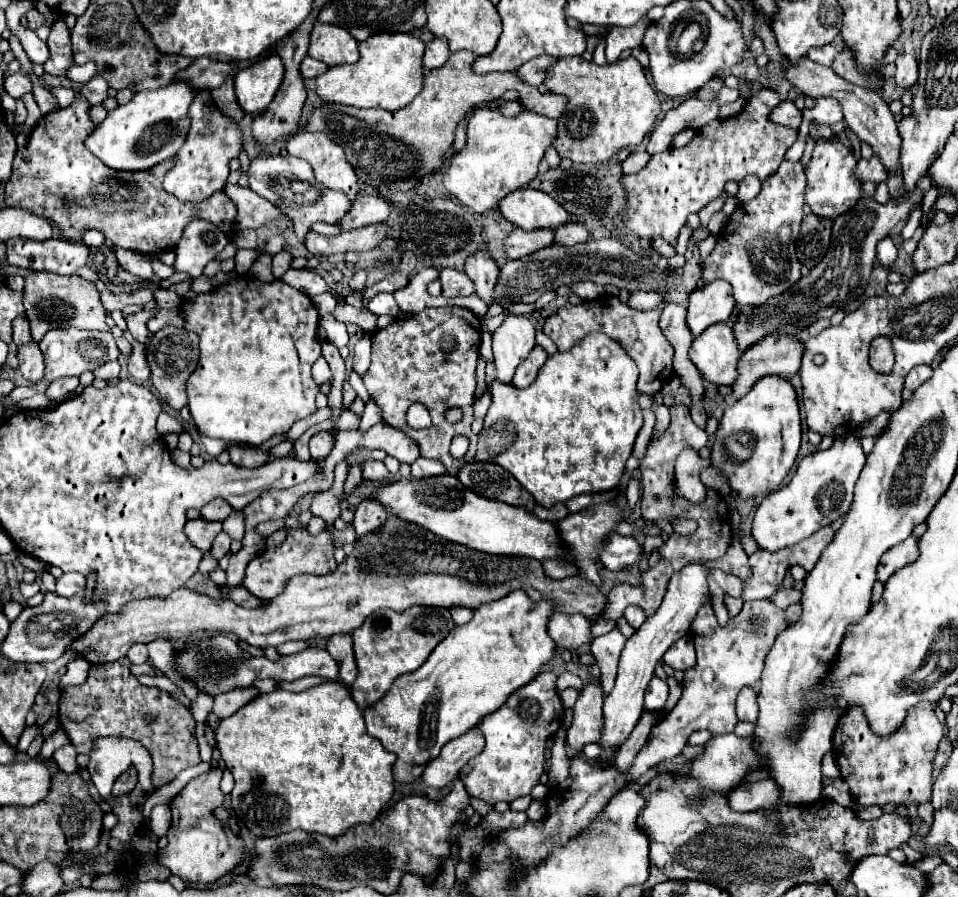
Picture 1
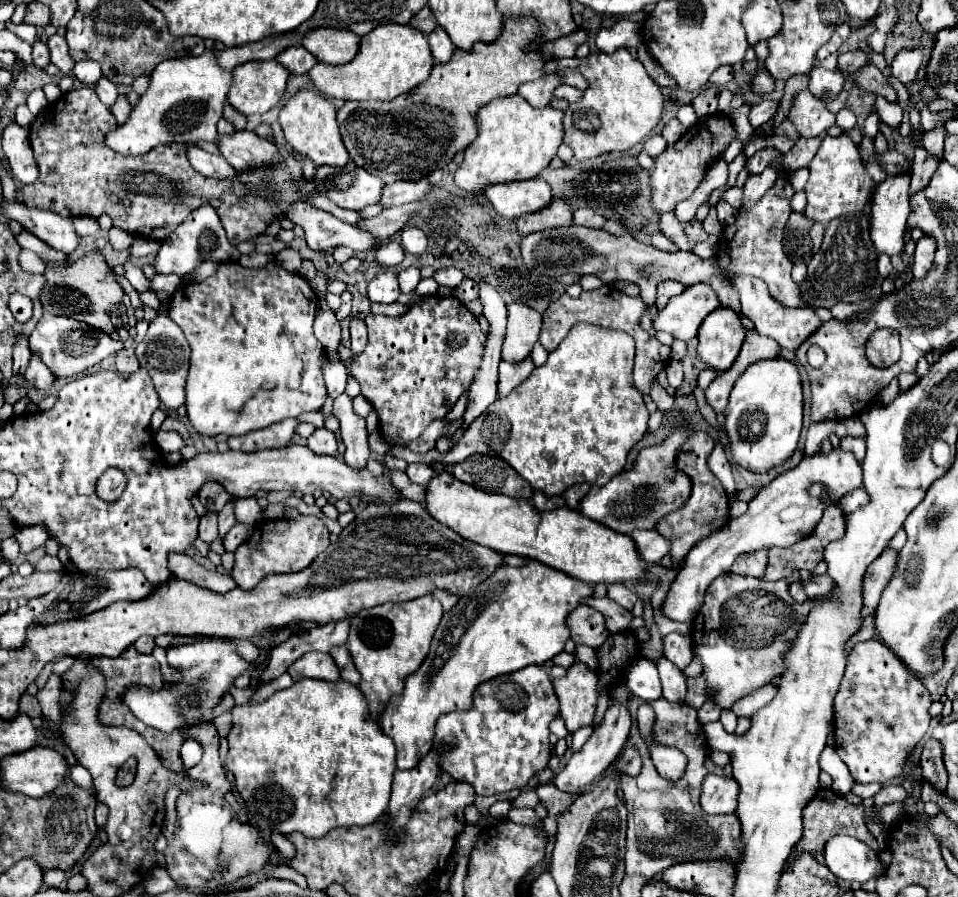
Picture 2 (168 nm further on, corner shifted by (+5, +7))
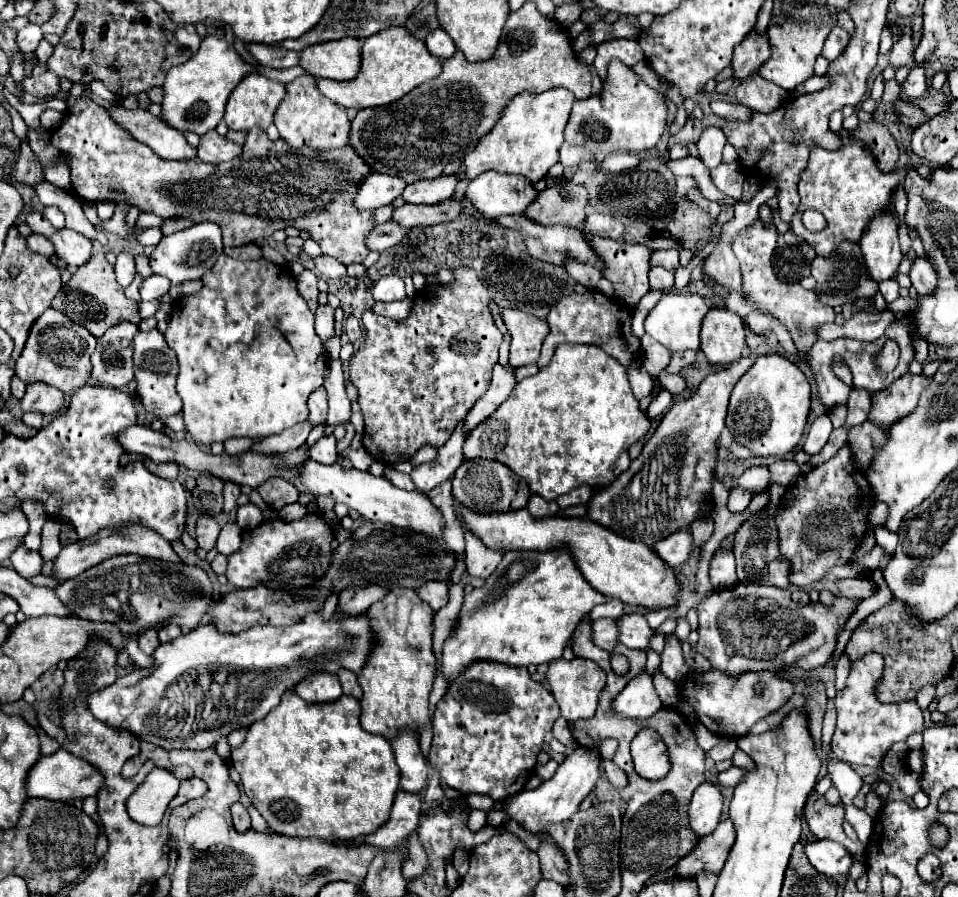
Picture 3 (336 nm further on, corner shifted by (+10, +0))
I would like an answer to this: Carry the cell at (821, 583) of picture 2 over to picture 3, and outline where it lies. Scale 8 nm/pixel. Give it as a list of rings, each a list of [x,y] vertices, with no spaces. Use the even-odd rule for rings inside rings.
[[[852,578],[852,580],[838,580],[838,594],[848,598],[868,598],[876,592],[876,584],[868,578]]]

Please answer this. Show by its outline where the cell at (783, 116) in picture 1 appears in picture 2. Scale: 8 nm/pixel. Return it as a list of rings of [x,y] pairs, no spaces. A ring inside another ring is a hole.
[[[765,99],[765,101],[761,101],[761,103],[751,105],[751,113],[749,113],[751,125],[757,129],[757,127],[761,127],[763,123],[767,123],[767,121],[775,115],[777,107],[779,107],[779,103],[777,103],[777,101],[771,101],[771,99]]]

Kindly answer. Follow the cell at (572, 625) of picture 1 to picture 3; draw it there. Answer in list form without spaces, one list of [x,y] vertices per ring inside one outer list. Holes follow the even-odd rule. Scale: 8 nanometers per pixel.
[[[612,618],[594,620],[590,626],[592,626],[592,642],[598,648],[612,650],[616,646],[616,642],[618,642],[618,630],[616,630],[616,624],[614,624]]]

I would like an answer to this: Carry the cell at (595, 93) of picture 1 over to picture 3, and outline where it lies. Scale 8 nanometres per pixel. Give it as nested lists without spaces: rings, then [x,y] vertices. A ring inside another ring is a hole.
[[[620,60],[608,64],[608,76],[596,96],[586,100],[576,100],[570,120],[564,130],[564,138],[570,144],[584,146],[588,152],[610,154],[610,152],[630,152],[640,154],[650,150],[660,140],[666,128],[666,100],[664,96],[650,88],[632,68],[624,66]]]

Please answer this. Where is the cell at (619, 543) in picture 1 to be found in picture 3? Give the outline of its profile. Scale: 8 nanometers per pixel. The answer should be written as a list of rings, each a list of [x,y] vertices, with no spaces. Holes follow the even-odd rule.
[[[678,530],[676,534],[670,534],[668,538],[662,538],[660,542],[656,542],[652,550],[666,566],[676,568],[688,560],[690,550],[692,550],[692,536],[690,532],[684,534],[682,530]]]

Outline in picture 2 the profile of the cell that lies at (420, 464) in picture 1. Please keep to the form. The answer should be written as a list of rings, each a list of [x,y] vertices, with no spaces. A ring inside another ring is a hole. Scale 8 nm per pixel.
[[[411,463],[407,469],[405,469],[407,477],[413,481],[413,483],[419,483],[419,485],[425,485],[429,483],[429,479],[435,475],[435,471],[425,465],[425,463]]]

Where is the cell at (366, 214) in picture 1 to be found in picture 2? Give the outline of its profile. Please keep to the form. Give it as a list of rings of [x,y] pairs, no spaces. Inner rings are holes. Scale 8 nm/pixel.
[[[423,177],[419,181],[395,181],[391,185],[385,185],[379,205],[395,207],[395,205],[419,201],[419,199],[425,199],[429,195],[429,191],[431,191],[431,183],[427,177]]]

